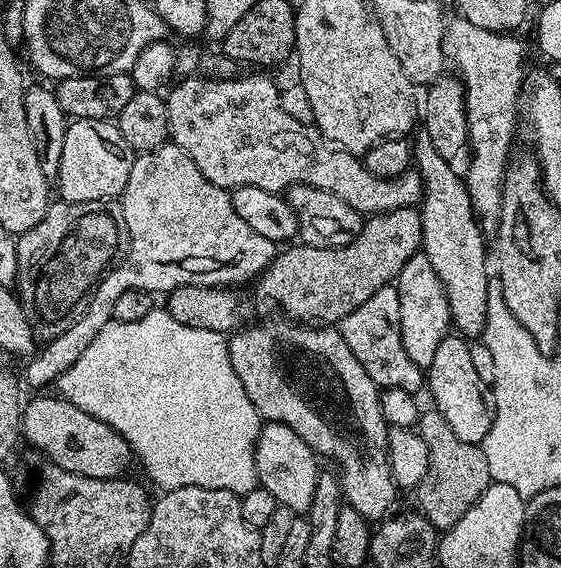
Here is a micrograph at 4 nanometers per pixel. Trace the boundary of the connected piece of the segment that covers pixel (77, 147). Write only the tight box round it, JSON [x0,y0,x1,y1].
[57,119,136,204]

